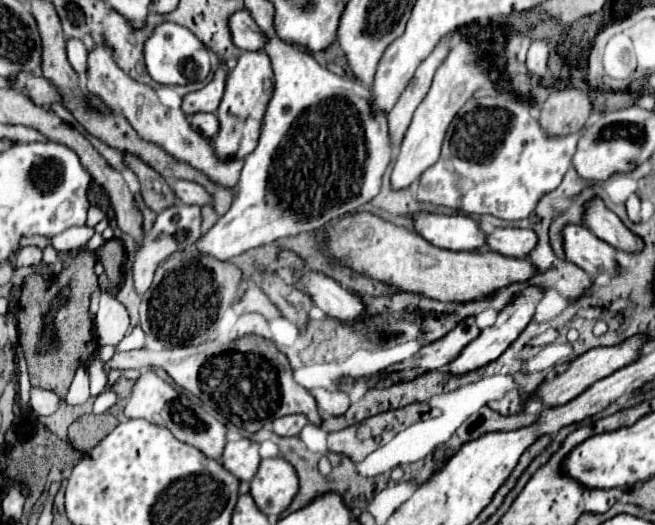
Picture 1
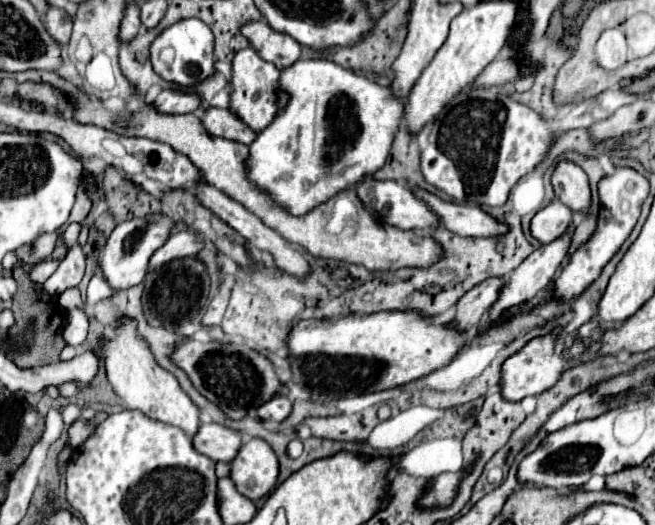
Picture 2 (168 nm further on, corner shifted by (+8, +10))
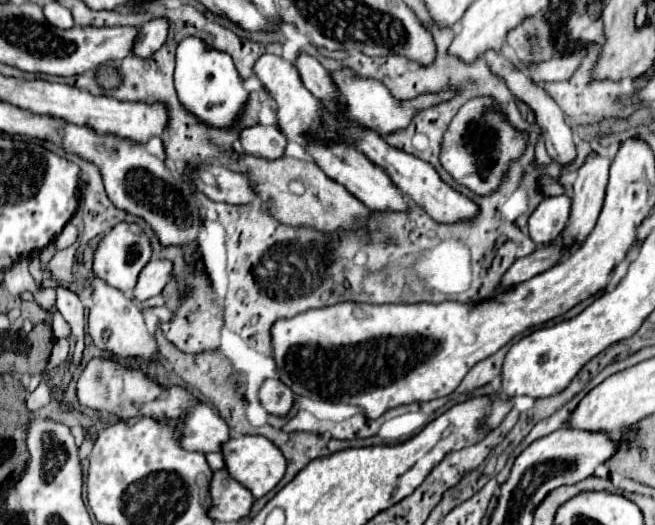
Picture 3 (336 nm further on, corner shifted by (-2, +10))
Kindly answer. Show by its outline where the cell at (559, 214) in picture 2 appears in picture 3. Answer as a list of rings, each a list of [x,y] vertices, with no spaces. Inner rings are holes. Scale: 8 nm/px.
[[[568,195],[546,197],[528,219],[528,233],[536,243],[554,243],[570,217]]]

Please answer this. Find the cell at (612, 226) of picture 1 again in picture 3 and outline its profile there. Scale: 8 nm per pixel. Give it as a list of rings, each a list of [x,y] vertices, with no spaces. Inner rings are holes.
[[[486,53],[484,59],[490,63],[492,73],[496,73],[496,75],[502,77],[502,79],[506,79],[506,85],[510,87],[510,91],[512,91],[518,99],[522,99],[528,107],[532,107],[532,111],[534,111],[534,115],[536,115],[536,121],[538,121],[538,125],[540,125],[540,129],[542,129],[548,155],[550,155],[558,165],[560,165],[560,163],[564,163],[564,165],[572,163],[572,161],[576,159],[576,145],[574,145],[572,129],[568,127],[568,123],[566,123],[566,119],[564,119],[564,113],[562,113],[562,109],[554,103],[554,99],[548,97],[542,87],[538,87],[536,83],[528,81],[528,75],[526,75],[526,73],[520,73],[520,71],[514,67],[514,63],[512,63],[510,59],[506,59],[502,53]]]

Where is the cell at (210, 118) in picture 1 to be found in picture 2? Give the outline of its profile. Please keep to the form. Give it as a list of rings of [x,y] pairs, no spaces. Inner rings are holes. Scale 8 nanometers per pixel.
[[[218,107],[204,109],[202,123],[208,129],[208,133],[244,145],[250,145],[250,141],[254,141],[256,137],[256,131],[252,131],[246,123],[242,123],[238,115],[232,115],[232,111],[228,109],[218,109]]]

